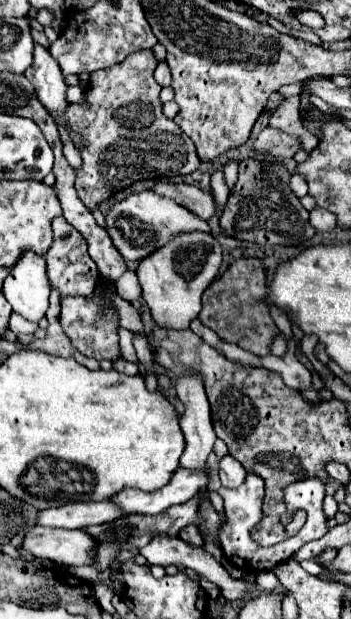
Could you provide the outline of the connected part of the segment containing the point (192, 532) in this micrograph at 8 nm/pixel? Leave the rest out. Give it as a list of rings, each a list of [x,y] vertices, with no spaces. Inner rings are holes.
[[[187,526],[187,530],[183,530],[183,534],[179,538],[183,538],[193,548],[201,548],[203,546],[203,538],[201,538],[201,534],[199,534],[199,530],[195,526]]]

